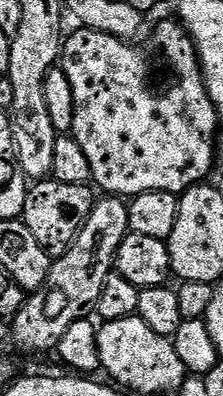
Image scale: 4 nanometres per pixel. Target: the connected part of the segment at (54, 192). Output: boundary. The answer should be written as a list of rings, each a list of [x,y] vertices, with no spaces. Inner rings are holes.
[[[51,177],[41,179],[28,187],[22,218],[26,229],[34,233],[38,245],[42,245],[48,255],[59,257],[71,247],[86,225],[97,198],[97,192],[87,183],[67,183]]]

